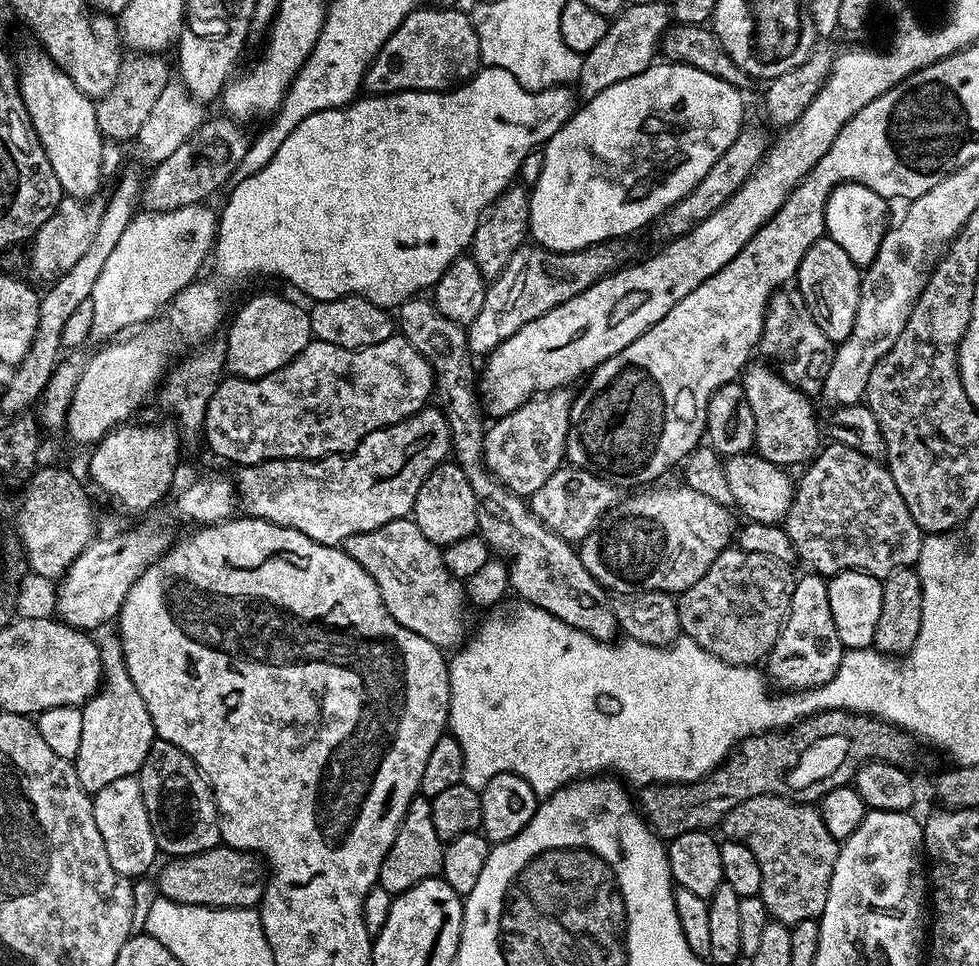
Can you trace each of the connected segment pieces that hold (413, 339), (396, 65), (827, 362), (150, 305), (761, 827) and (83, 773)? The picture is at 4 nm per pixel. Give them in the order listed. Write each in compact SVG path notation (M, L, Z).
M413 298L400 305L398 332L399 335L407 338L410 346L414 346L414 350L418 350L418 354L422 354L422 358L426 358L429 366L432 367L434 400L448 420L448 429L452 435L451 455L454 457L455 463L459 464L466 474L466 478L470 482L470 490L474 490L474 502L478 502L476 527L479 536L487 542L493 553L499 554L506 561L511 591L517 592L523 603L533 604L536 608L554 614L554 618L566 622L566 626L570 626L574 630L582 630L586 634L590 634L590 638L615 641L618 636L618 625L612 609L610 593L592 577L590 570L586 570L586 566L582 566L579 551L569 541L554 534L554 530L546 527L532 512L529 501L525 497L516 496L505 484L492 477L485 468L484 433L486 420L482 415L481 403L478 401L478 368L477 365L476 368L472 365L474 357L468 351L468 333L461 325L450 322L450 318L446 318L440 313L431 299L424 299Z
M417 7L390 34L390 38L378 50L374 62L364 75L363 87L372 94L389 92L446 92L465 80L471 80L482 67L478 34L472 25L471 15L467 11L459 12L456 8L423 8Z
M799 287L779 288L770 298L768 312L764 315L764 325L760 335L758 352L780 377L790 382L800 392L816 398L821 395L826 374L830 371L834 351L834 341L826 338L814 322L814 314L806 306Z
M191 204L165 212L144 210L134 215L126 230L122 230L118 246L114 246L110 258L106 258L98 282L94 282L89 341L100 346L147 324L187 284L197 279L201 275L200 267L203 264L205 267L213 251L217 223L217 213L204 204Z
M755 796L738 802L722 821L727 839L745 844L758 858L762 870L759 896L775 923L789 926L819 920L826 910L834 862L838 862L841 841L835 840L822 822L819 807L787 800L785 796Z
M115 635L108 636L101 639L99 645L102 683L80 708L82 743L74 761L78 782L82 782L90 794L102 790L102 786L110 786L110 782L118 782L118 778L136 776L142 762L146 762L146 754L150 754L150 746L158 739L150 710L146 710L146 702L142 702L142 694L138 694L134 678L130 678L130 670L126 670L119 639Z

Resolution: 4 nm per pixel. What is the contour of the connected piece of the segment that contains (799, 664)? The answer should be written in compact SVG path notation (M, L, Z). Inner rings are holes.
M819 574L807 575L808 576L802 577L801 580L797 582L797 584L793 583L791 585L790 595L788 598L788 619L784 621L784 628L780 632L778 642L774 642L774 646L772 647L771 652L769 652L766 657L766 665L768 664L769 668L767 668L767 671L770 673L770 676L770 671L772 671L773 677L771 676L771 679L774 681L774 684L774 679L776 679L776 684L778 687L780 687L780 690L803 690L805 688L817 688L826 682L830 682L830 678L834 678L834 674L838 670L838 666L842 662L842 658L844 657L846 651L843 642L841 642L841 640L838 638L838 626L834 626L834 614L830 614L830 594L828 593L828 580Z

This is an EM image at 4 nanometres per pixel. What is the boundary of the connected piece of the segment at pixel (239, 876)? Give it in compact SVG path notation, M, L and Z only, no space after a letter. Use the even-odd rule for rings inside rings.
M217 846L193 856L178 856L167 861L168 865L160 872L159 895L170 898L179 904L202 906L203 908L256 908L264 897L264 885L269 873L266 865L254 852L243 852L237 848Z

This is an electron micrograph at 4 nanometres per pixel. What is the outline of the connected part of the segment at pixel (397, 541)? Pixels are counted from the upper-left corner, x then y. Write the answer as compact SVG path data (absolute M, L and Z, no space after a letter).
M415 519L391 520L386 522L386 526L378 526L378 530L350 534L342 547L350 558L354 558L354 562L358 562L358 566L362 566L362 570L366 570L366 574L370 574L370 578L374 578L382 594L382 602L386 610L390 610L390 618L394 618L394 622L406 626L406 630L414 630L414 634L426 638L426 642L441 650L456 650L465 643L464 631L468 628L468 616L464 613L465 585L449 574L441 545L430 542L430 538L418 530Z

